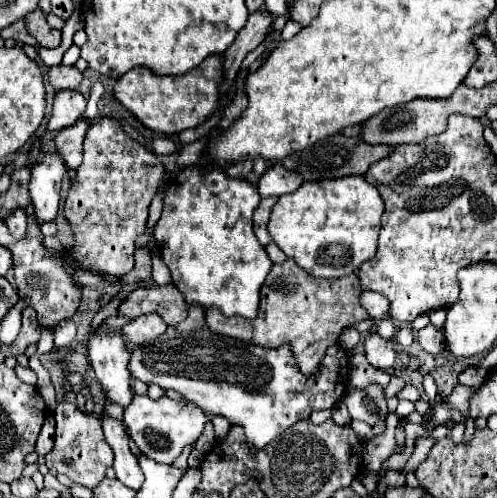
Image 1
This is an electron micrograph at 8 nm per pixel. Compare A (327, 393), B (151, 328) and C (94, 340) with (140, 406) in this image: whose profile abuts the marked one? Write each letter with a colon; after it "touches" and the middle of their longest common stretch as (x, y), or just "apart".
A: touches (197, 406)
B: apart
C: touches (130, 401)

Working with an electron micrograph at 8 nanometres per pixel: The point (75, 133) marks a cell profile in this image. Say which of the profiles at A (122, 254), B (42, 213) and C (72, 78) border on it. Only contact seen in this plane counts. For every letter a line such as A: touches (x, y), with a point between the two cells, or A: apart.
A: touches (82, 147)
B: touches (61, 156)
C: apart

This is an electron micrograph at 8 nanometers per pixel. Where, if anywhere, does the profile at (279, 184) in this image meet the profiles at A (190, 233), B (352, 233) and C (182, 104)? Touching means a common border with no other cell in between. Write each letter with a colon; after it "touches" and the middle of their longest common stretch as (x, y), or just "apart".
A: touches (257, 189)
B: touches (293, 191)
C: apart

